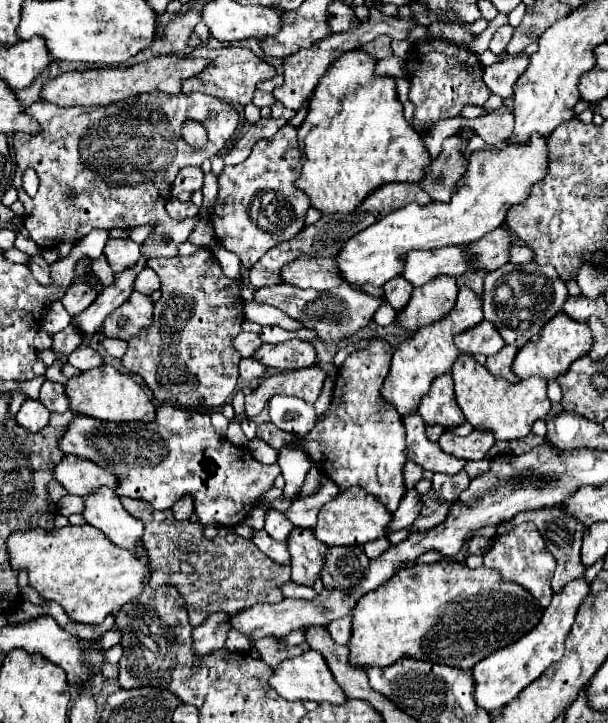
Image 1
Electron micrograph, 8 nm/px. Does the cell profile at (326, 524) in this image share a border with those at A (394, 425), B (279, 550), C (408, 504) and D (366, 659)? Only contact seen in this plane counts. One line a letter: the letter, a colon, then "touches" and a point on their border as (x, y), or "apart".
A: touches (370, 493)
B: apart
C: touches (389, 522)
D: apart

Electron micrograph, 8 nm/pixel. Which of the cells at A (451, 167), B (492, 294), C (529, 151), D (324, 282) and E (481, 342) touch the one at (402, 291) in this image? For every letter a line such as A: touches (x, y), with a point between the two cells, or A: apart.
A: apart
B: apart
C: touches (402, 277)
D: apart
E: apart

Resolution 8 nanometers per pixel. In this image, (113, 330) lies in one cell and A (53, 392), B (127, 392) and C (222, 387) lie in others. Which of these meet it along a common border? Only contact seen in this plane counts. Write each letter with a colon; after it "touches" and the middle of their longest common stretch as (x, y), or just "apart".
A: apart
B: apart
C: touches (149, 327)

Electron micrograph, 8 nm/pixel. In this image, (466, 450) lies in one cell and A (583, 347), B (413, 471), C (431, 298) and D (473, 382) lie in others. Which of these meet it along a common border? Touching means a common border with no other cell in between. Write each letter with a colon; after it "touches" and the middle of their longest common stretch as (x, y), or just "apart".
A: apart
B: apart
C: apart
D: touches (487, 430)

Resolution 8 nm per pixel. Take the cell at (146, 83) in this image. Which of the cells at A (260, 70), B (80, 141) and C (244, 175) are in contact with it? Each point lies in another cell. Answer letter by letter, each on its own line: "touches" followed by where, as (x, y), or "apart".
A: touches (197, 73)
B: touches (109, 103)
C: apart

